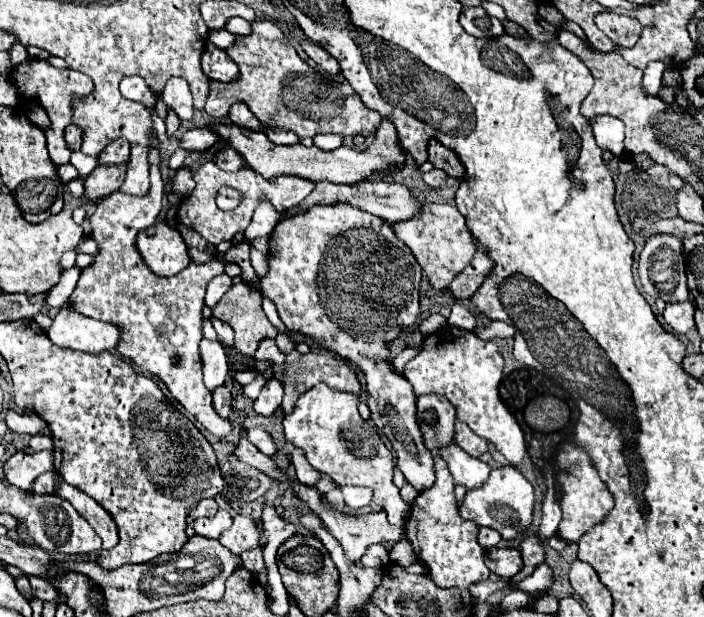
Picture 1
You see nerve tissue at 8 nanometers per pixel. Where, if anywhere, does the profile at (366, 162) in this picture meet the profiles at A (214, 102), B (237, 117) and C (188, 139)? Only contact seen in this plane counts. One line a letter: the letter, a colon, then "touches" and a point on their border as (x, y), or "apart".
A: touches (379, 126)
B: touches (247, 127)
C: touches (214, 132)

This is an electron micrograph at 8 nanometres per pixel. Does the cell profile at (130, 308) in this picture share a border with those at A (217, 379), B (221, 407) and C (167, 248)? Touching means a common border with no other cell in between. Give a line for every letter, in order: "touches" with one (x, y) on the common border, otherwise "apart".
A: touches (202, 366)
B: touches (215, 408)
C: touches (146, 263)

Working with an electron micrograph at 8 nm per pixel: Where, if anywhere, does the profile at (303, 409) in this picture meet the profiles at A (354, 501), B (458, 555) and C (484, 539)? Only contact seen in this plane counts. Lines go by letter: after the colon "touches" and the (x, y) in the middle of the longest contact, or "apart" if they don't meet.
A: touches (361, 485)
B: touches (408, 517)
C: apart

